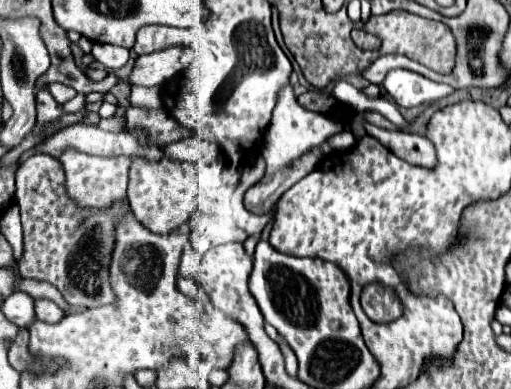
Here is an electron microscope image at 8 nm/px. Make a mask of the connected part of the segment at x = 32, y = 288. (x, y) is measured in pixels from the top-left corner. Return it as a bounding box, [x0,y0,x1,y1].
[19,280,69,308]

